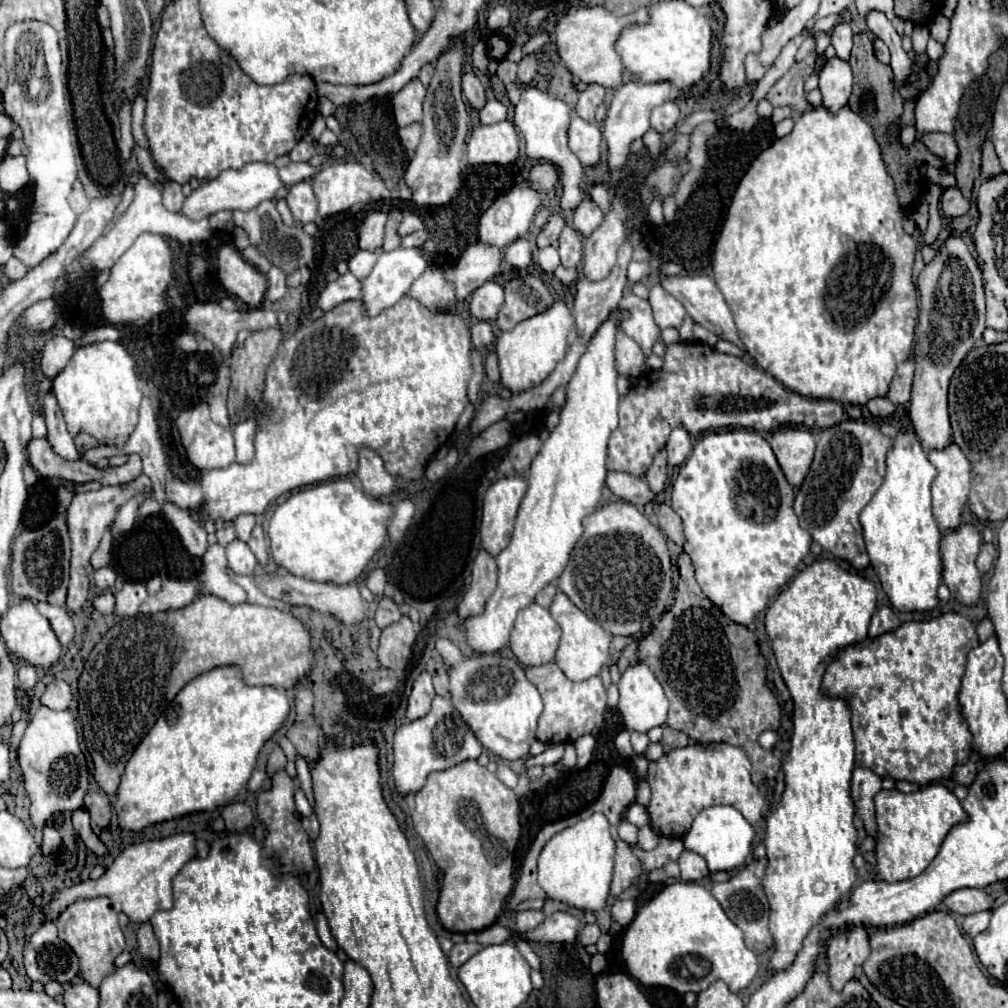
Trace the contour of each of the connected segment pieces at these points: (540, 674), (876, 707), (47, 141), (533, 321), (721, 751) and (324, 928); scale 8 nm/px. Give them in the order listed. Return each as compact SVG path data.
M555 662L537 666L537 668L525 668L525 676L531 684L535 684L545 704L537 724L537 740L545 744L575 742L579 736L591 734L595 726L603 724L603 714L607 706L607 690L603 688L603 682L599 676L581 680L581 682L571 682Z
M949 612L931 620L911 620L877 638L845 646L823 676L821 692L829 698L843 698L851 710L853 736L861 768L875 772L879 778L909 780L919 786L939 782L951 776L953 766L965 764L972 752L973 736L961 714L957 700L961 678L967 666L967 654L979 644L975 626L961 614Z
M45 24L43 32L35 32L33 28L13 26L5 36L5 62L9 72L9 84L3 92L3 108L13 118L15 124L23 130L25 140L25 158L27 170L35 184L35 204L29 212L29 228L25 238L13 248L13 254L27 266L35 268L57 252L57 248L69 236L75 224L75 212L71 210L67 198L71 194L71 186L77 180L75 154L71 144L73 130L73 110L67 94L65 76L61 72L61 54L57 46L57 32Z
M557 302L555 308L547 308L545 312L523 320L513 330L501 332L497 338L497 358L501 370L501 384L511 392L529 390L541 384L557 366L559 360L565 358L567 352L567 334L575 326L571 308L563 308L565 302Z
M689 744L683 748L675 748L669 754L663 754L659 760L651 760L647 768L647 778L651 786L651 802L647 806L649 820L651 824L659 830L661 836L667 838L683 838L697 812L703 808L715 806L715 804L731 804L735 806L751 824L757 824L763 818L763 796L759 788L751 782L751 762L743 754L741 748L731 746L731 744Z
M317 912L317 934L319 934L319 938L321 938L321 942L323 942L325 946L337 950L335 938L331 936L331 930L329 930L329 926L327 926L327 918L325 918L321 912Z

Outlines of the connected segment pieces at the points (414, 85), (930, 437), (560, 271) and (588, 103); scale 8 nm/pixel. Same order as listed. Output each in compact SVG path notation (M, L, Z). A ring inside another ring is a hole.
M411 80L405 88L401 88L393 96L395 120L397 120L399 126L421 122L421 118L423 118L423 98L425 98L425 86L419 80Z
M951 236L939 250L935 260L927 264L919 274L919 322L915 330L915 380L911 390L909 416L923 448L937 450L951 444L951 426L947 414L947 386L971 348L983 336L985 330L985 296L981 270L975 256L967 250L967 244Z
M559 266L559 268L555 270L554 276L561 284L563 284L563 286L571 288L571 286L575 286L575 282L579 280L579 270L577 270L577 268L565 268L565 266Z
M589 84L581 94L579 94L579 102L577 102L577 114L583 120L595 120L595 110L597 106L605 100L605 88L599 84Z

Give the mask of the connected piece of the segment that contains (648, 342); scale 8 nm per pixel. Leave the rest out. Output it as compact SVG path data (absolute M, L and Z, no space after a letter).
M625 294L619 308L629 312L629 318L621 324L623 332L631 336L645 354L651 354L653 344L659 340L659 326L653 320L649 302L637 298L635 294Z

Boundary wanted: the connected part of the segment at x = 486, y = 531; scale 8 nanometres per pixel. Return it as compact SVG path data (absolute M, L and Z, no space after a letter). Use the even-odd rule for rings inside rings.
M519 476L501 478L493 482L483 500L483 522L481 522L481 546L497 556L513 534L513 522L519 504L527 492L527 482Z

